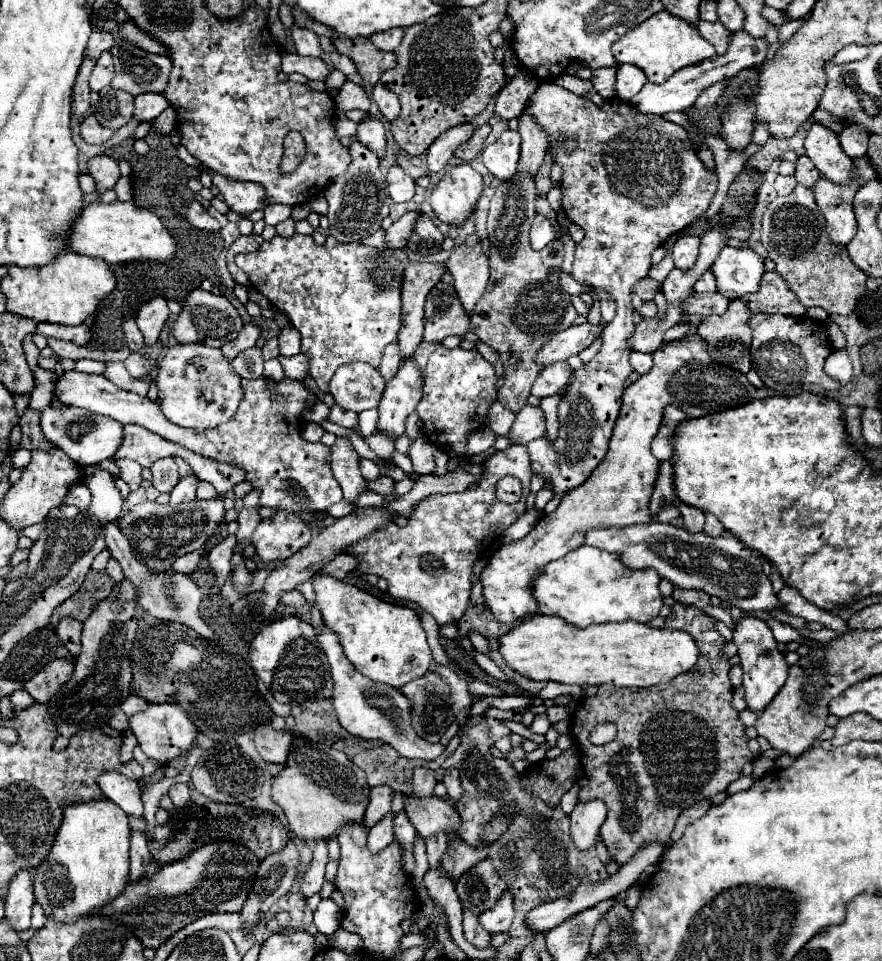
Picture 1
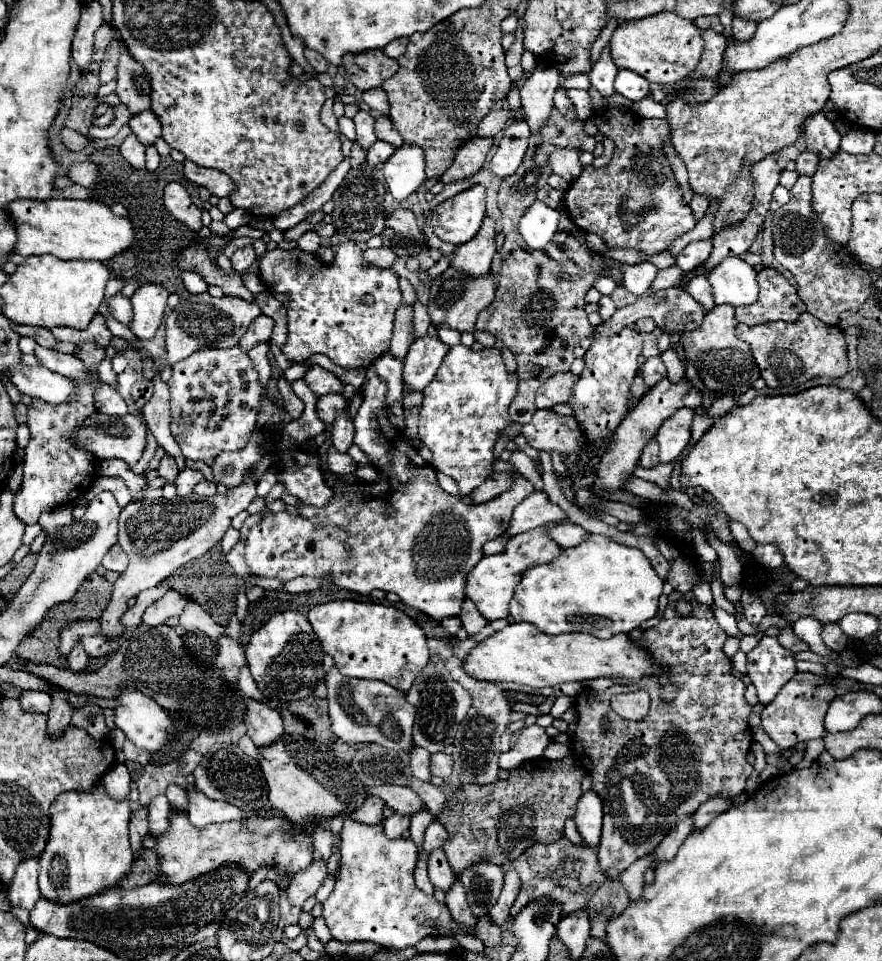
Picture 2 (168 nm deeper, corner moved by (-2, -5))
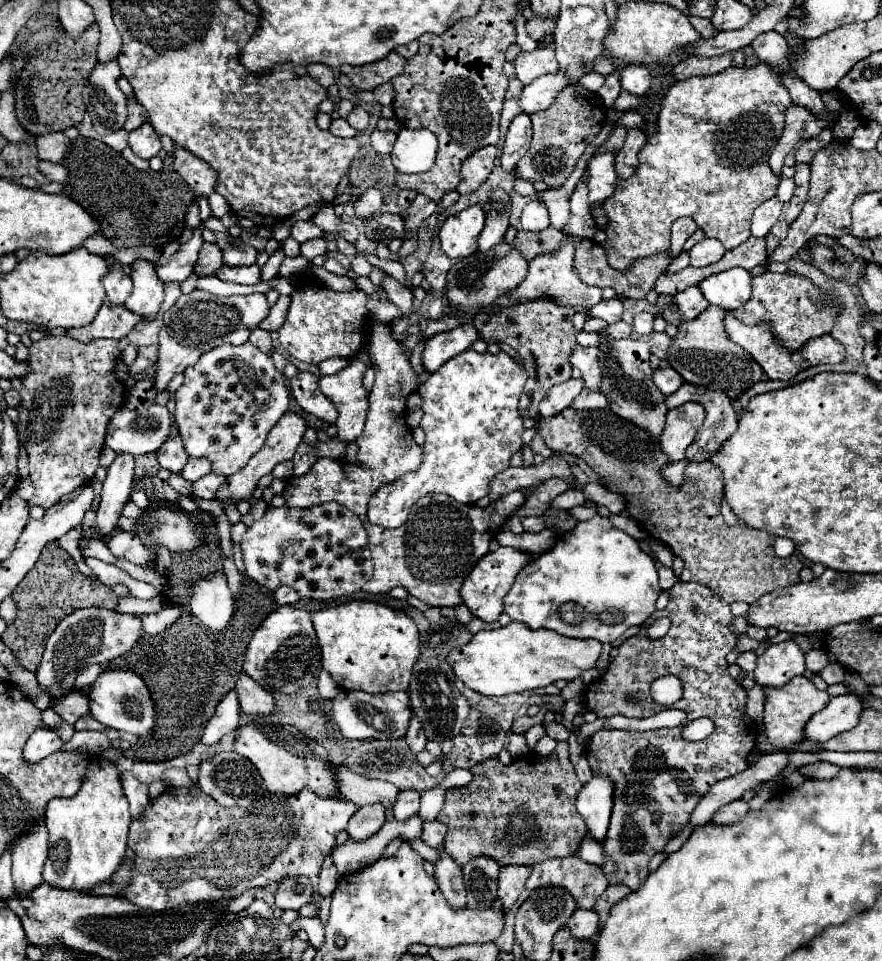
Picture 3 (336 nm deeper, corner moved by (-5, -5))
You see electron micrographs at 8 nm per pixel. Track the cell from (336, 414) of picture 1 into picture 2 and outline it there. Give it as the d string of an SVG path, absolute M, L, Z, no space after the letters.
M328 393L326 397L318 397L318 417L326 425L332 425L336 421L336 415L342 411L346 411L346 401L342 395Z

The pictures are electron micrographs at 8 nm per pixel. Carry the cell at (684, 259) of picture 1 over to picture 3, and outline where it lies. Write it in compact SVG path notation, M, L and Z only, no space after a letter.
M705 237L689 251L689 255L691 255L693 267L707 267L707 265L717 263L725 255L725 247L719 241Z

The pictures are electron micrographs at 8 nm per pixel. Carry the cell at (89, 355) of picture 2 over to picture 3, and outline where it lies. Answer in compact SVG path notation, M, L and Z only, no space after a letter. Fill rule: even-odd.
M45 337L31 343L29 347L29 373L21 379L21 403L17 405L19 423L17 431L23 431L25 449L29 455L29 479L35 485L35 495L29 505L39 505L43 509L53 507L65 493L87 485L99 467L99 453L105 443L105 429L109 419L125 405L125 387L115 377L115 363L119 359L119 341L101 339L91 343L79 343L71 337ZM47 413L65 413L63 419L51 419Z

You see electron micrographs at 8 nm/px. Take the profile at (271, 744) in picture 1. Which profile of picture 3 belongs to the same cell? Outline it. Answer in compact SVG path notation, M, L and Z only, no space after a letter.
M239 673L235 683L235 693L239 697L239 705L247 715L271 715L275 711L275 701L269 691L265 691L259 683L255 683L247 673Z

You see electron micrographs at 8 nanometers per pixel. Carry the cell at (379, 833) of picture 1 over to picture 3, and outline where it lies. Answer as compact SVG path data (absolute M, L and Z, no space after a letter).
M403 789L397 795L397 803L393 805L393 813L397 821L405 821L419 811L419 793L415 789Z

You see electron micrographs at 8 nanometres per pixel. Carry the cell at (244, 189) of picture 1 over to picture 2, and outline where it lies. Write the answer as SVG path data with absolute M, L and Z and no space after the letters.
M184 161L184 175L190 181L206 187L216 197L230 197L236 191L234 181L218 169L206 169L206 167L194 165L192 161Z

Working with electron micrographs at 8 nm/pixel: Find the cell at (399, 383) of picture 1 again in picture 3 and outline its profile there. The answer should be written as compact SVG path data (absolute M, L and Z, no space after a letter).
M461 323L459 327L439 333L425 343L423 351L423 365L429 373L437 371L443 363L447 363L451 357L467 351L475 341L479 339L479 331L471 323Z

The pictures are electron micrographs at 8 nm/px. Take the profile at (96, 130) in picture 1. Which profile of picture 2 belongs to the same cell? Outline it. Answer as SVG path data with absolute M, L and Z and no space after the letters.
M64 129L62 131L62 139L64 139L66 147L72 149L72 151L82 151L84 147L88 147L92 143L88 137L84 137L82 133L76 133L72 129Z

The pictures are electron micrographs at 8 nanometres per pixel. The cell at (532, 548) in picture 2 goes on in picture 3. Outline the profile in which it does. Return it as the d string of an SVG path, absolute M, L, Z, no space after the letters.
M499 547L497 551L487 553L485 557L481 557L477 561L473 571L465 577L465 581L461 585L461 599L463 599L463 603L481 621L487 621L487 623L497 621L499 615L503 613L503 597L505 597L505 593L509 593L517 573L529 561L531 561L531 555L527 555L527 553L519 551L519 549L513 549L513 547Z

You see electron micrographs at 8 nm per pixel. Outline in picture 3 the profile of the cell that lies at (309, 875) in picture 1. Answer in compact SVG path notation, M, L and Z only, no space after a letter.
M287 877L279 883L275 891L275 905L281 911L287 909L297 911L311 901L311 895L313 895L313 887L307 877Z

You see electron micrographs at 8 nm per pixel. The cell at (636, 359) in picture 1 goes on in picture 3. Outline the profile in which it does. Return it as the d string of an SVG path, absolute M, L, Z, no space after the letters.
M667 367L667 369L657 369L655 375L653 375L653 381L655 381L655 385L659 387L659 391L661 391L663 395L673 395L673 393L683 385L681 375L679 375L675 369L671 369L671 367Z

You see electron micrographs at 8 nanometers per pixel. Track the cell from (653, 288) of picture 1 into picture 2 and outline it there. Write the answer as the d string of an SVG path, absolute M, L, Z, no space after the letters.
M674 265L670 269L664 269L664 271L658 271L656 279L650 285L650 291L658 291L658 289L666 289L666 287L676 287L680 283L682 275L684 275L684 271L678 269L678 265Z

